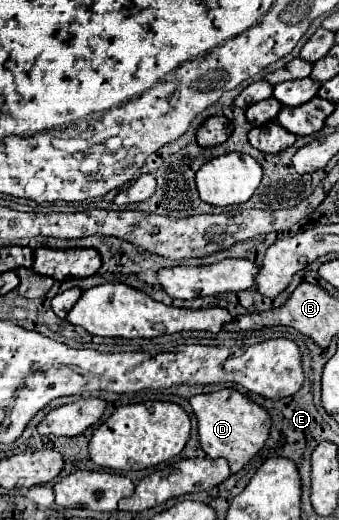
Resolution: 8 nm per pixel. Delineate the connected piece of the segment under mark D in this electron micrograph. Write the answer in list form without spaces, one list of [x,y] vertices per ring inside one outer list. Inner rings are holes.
[[[222,388],[218,392],[192,396],[188,398],[188,402],[198,420],[198,442],[202,450],[210,458],[226,458],[232,474],[242,470],[242,466],[250,462],[250,458],[264,446],[270,432],[270,416],[262,406],[254,404],[240,392]]]

